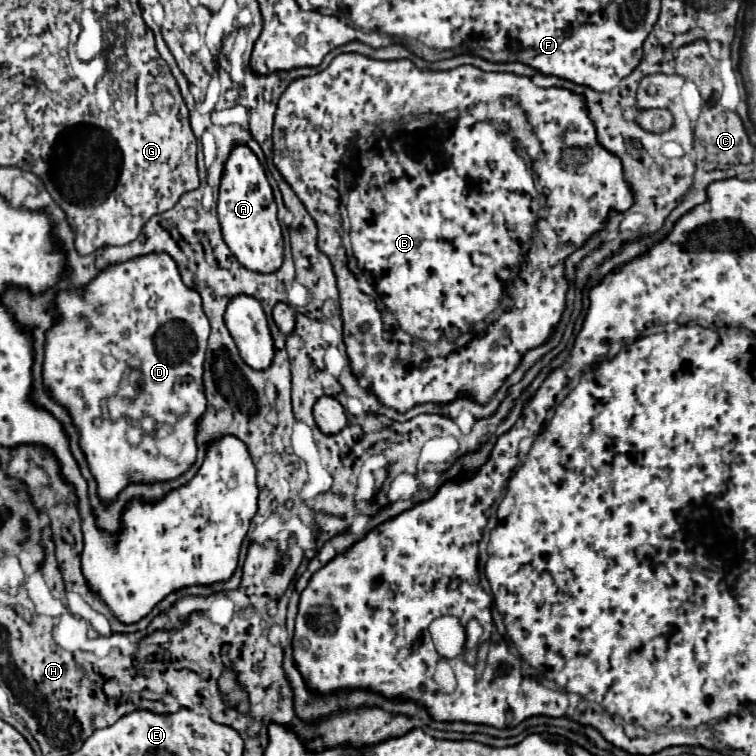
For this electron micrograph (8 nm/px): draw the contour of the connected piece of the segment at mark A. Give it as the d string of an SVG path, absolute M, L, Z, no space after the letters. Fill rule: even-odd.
M236 144L224 164L218 194L218 222L226 246L242 266L254 272L276 272L282 266L282 228L276 218L276 202L264 168L246 144Z

